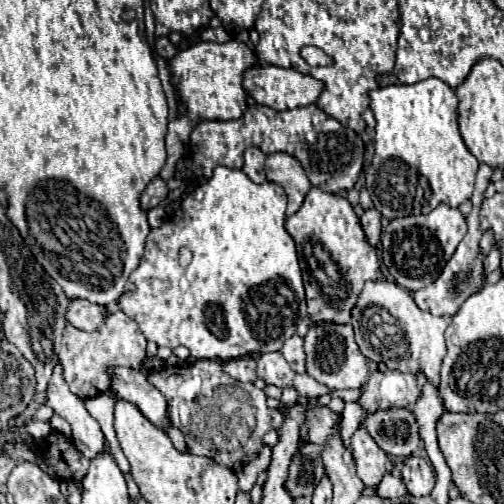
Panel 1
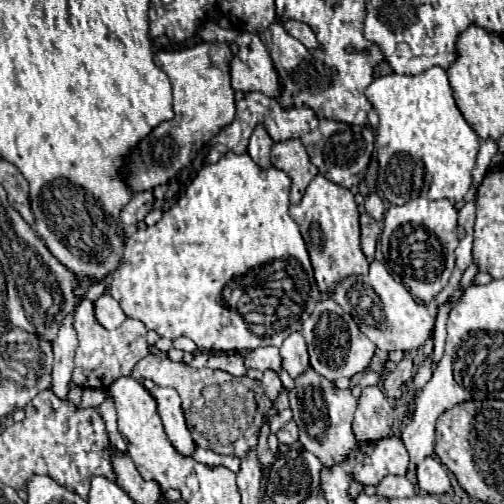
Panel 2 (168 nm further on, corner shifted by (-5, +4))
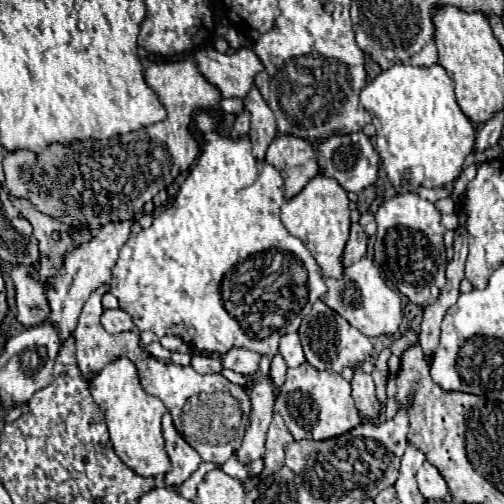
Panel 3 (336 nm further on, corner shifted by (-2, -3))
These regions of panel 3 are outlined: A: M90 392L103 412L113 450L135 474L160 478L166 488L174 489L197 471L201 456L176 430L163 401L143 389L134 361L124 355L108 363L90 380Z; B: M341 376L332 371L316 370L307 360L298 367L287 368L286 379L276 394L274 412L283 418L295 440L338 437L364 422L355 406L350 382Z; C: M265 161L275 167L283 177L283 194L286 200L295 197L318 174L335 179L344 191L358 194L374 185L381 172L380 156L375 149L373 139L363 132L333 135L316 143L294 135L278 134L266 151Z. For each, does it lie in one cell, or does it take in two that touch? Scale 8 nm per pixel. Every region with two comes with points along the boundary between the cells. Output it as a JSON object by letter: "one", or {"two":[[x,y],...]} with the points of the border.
{"A":{"two":[[167,411],[162,417],[161,428],[165,451],[171,466],[162,479]]},"B":"one","C":{"two":[[315,143],[316,158],[319,173]]}}

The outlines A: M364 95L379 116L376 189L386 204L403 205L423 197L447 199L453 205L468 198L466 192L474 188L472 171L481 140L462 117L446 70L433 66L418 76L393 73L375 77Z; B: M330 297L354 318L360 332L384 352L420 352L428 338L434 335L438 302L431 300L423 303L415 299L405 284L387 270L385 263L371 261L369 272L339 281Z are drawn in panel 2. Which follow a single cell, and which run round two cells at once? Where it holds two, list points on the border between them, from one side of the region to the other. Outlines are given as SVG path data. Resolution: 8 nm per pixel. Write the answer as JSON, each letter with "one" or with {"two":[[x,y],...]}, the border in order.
{"A":"one","B":"one"}

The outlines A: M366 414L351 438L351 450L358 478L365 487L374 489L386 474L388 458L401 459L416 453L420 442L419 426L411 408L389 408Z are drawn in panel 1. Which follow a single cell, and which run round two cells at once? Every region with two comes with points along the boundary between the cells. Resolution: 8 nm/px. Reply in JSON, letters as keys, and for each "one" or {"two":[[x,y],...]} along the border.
{"A":{"two":[[362,422],[371,437],[389,457]]}}

